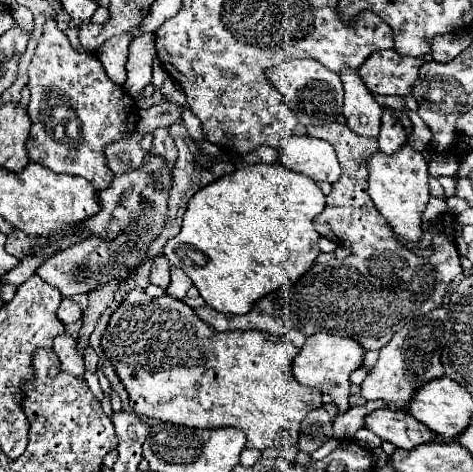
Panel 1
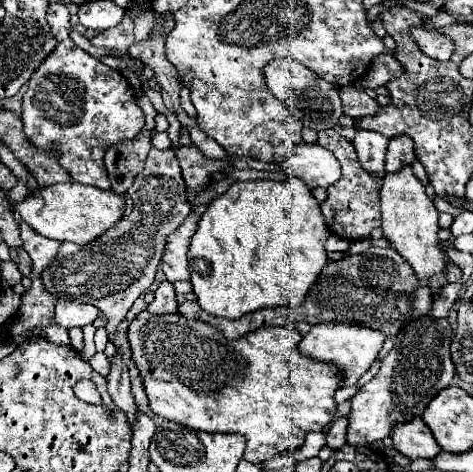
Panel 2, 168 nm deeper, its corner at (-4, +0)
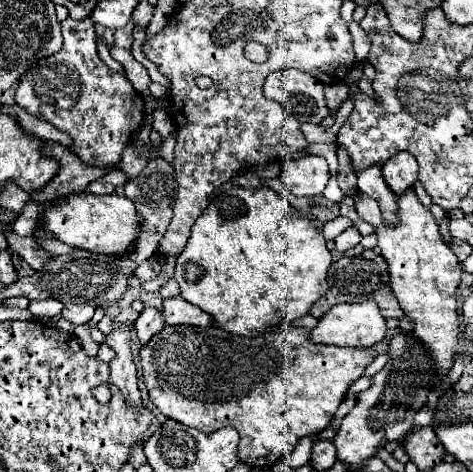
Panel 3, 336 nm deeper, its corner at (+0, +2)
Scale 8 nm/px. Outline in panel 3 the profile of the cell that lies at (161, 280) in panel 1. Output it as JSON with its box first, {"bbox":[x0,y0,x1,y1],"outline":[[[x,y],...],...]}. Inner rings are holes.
{"bbox":[134,305,164,343],"outline":[[[146,305],[144,311],[140,313],[140,317],[136,319],[134,327],[136,327],[136,333],[138,333],[140,343],[146,343],[152,335],[156,335],[164,327],[162,309],[152,307],[152,305]]]}

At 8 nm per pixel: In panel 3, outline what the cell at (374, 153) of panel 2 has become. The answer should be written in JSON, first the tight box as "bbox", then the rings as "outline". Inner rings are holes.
{"bbox":[356,167,396,223],"outline":[[[366,167],[366,171],[358,171],[356,175],[358,175],[358,191],[378,201],[384,223],[396,223],[396,201],[390,187],[386,187],[386,181],[382,179],[382,169]]]}

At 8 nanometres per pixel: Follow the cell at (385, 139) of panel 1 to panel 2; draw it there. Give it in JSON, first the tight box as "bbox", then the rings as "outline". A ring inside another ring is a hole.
{"bbox":[386,137,414,173],"outline":[[[394,137],[394,141],[388,143],[386,153],[386,171],[396,173],[406,165],[414,163],[414,145],[408,137]]]}

